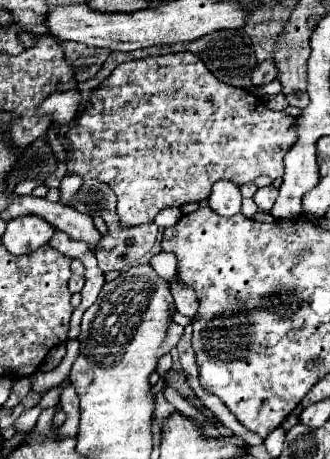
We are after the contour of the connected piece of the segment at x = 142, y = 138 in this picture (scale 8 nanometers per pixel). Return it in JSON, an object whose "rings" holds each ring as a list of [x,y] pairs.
{"rings":[[[182,52],[182,54],[166,54],[166,56],[148,56],[142,60],[132,60],[132,62],[124,62],[120,66],[116,66],[112,70],[112,74],[94,90],[90,92],[90,100],[86,104],[86,108],[82,112],[78,112],[74,126],[66,132],[68,138],[68,174],[76,174],[82,180],[90,180],[90,178],[98,178],[102,182],[106,182],[114,194],[118,196],[118,218],[120,218],[120,226],[122,228],[134,228],[134,226],[142,226],[148,222],[154,222],[156,214],[166,210],[166,208],[182,208],[184,204],[192,204],[192,202],[204,202],[210,196],[210,188],[214,182],[218,180],[230,180],[234,184],[248,184],[254,178],[266,174],[272,180],[282,178],[284,176],[284,154],[292,148],[292,144],[296,142],[298,130],[294,128],[296,118],[286,114],[286,112],[274,112],[270,108],[264,106],[262,98],[258,98],[256,94],[244,90],[244,88],[236,88],[230,84],[220,82],[206,66],[200,58],[196,58],[190,52]]]}

